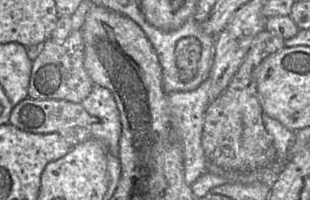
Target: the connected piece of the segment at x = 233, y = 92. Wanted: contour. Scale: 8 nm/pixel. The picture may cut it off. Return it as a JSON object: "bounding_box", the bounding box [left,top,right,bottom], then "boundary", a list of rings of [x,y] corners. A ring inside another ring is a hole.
{"bounding_box":[201,29,284,172],"boundary":[[[266,29],[259,32],[225,91],[210,102],[204,115],[201,144],[208,164],[223,169],[249,172],[269,165],[275,159],[271,135],[263,123],[263,110],[257,94],[257,68],[272,53],[284,47],[284,39]]]}

